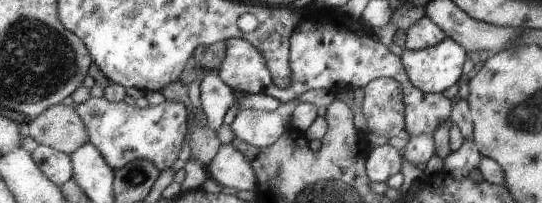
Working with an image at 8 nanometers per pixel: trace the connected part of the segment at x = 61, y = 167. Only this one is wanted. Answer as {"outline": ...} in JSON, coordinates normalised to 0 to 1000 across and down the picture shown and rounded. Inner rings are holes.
{"outline":[[[70,709],[57,759],[83,867],[107,916],[118,911],[135,872],[133,783],[124,754]]]}

